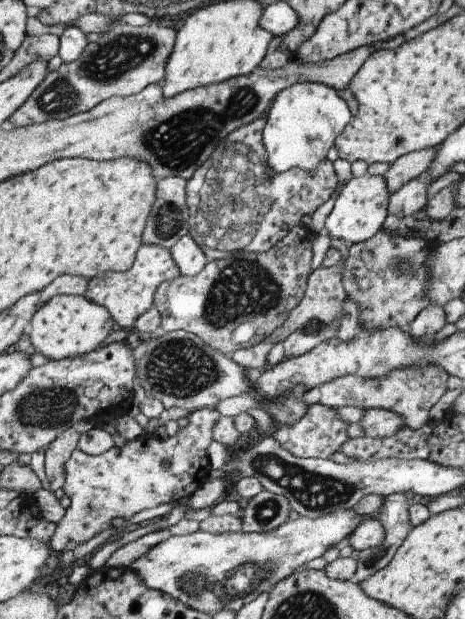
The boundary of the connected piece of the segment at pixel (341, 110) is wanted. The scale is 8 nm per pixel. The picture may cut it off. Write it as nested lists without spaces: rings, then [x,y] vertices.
[[[300,82],[279,91],[266,111],[263,144],[267,149],[267,164],[276,173],[299,167],[315,170],[327,157],[335,139],[350,123],[352,115],[346,101],[336,94],[338,90],[325,83]]]

